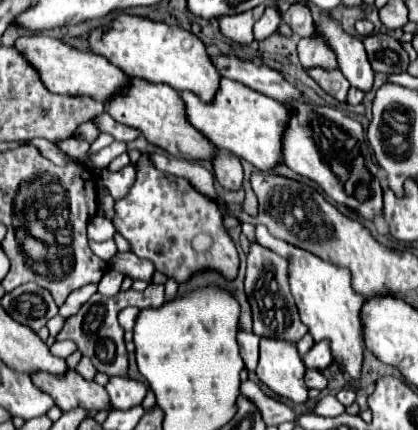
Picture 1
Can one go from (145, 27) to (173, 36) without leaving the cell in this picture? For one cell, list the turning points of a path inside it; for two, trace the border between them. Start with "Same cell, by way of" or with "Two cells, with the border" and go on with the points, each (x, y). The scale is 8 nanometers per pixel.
Same cell, by way of (162, 47)

